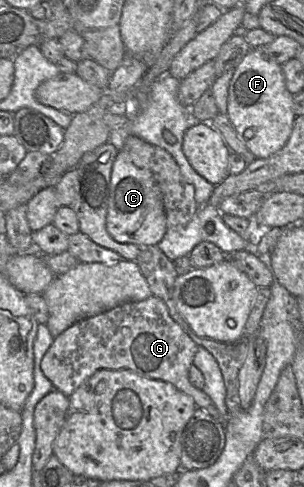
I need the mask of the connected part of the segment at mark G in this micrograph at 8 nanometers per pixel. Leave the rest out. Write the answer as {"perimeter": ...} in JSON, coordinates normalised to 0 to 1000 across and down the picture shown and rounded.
{"perimeter":[[[497,606],[470,618],[405,622],[247,661],[178,694],[135,741],[135,760],[178,799],[220,815],[329,758],[428,760],[490,778],[556,784],[628,813],[648,836],[740,871],[694,817],[622,780],[622,758],[651,717],[655,710],[566,655],[543,622]]]}

